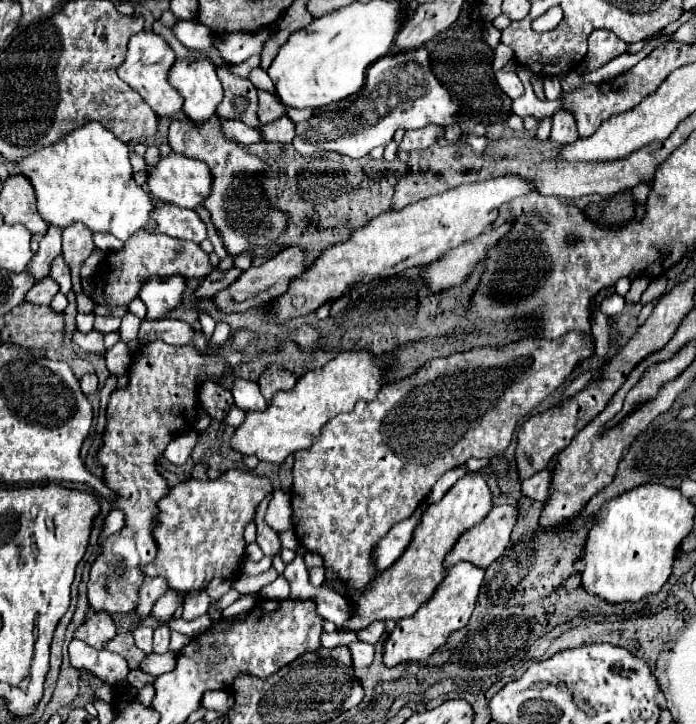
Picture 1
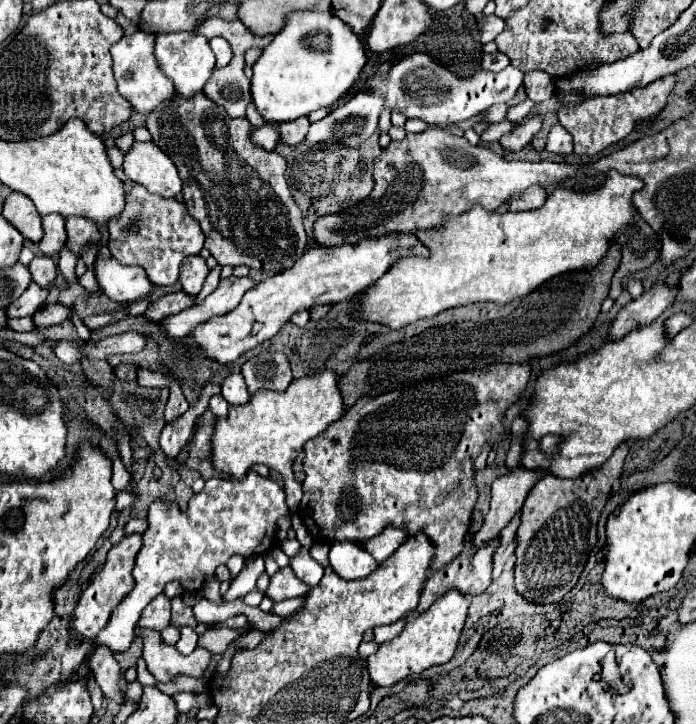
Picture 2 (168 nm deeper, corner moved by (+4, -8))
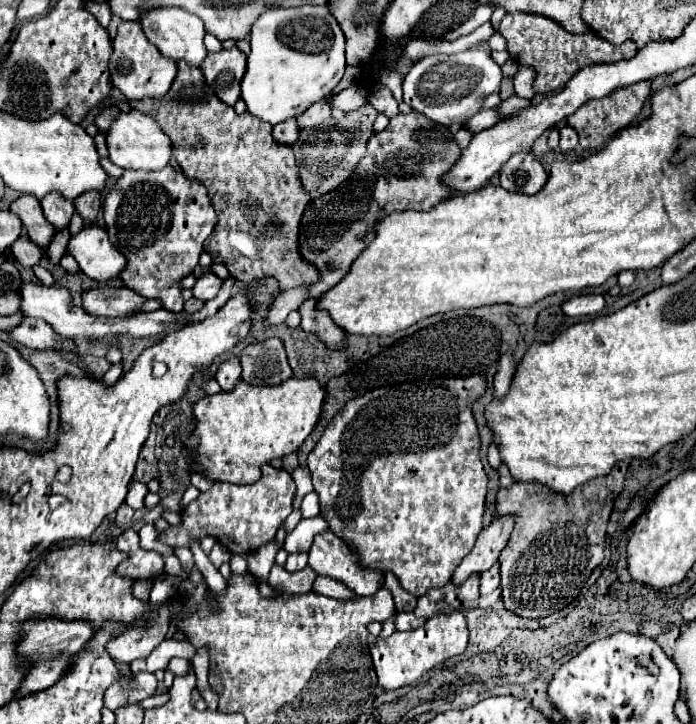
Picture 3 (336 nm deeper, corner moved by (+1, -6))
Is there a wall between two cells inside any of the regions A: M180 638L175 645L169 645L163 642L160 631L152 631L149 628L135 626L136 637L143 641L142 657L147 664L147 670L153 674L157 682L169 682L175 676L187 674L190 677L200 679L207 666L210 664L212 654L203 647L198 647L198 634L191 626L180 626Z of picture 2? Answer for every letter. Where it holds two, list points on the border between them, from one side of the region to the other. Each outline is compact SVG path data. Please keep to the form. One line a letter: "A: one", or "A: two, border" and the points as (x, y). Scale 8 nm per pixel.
A: two, border (175, 645), (184, 654), (190, 653), (198, 647)

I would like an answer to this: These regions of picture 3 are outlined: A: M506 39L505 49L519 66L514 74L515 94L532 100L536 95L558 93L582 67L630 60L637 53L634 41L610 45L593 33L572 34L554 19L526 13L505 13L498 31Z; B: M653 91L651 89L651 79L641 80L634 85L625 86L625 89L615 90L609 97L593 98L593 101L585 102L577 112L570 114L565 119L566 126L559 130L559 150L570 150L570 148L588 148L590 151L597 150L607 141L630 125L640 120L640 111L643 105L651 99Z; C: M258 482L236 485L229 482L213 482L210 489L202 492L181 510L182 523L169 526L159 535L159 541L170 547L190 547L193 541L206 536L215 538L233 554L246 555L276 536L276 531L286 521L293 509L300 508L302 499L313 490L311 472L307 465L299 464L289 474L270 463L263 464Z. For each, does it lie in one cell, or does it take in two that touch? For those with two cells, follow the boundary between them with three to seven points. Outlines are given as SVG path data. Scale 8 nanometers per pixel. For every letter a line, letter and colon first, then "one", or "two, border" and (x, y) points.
A: two, border (519, 65), (530, 65), (536, 71), (533, 87), (537, 94)
B: two, border (567, 122), (577, 133), (578, 147)
C: two, border (291, 474), (296, 487), (296, 495), (292, 503), (293, 508)

